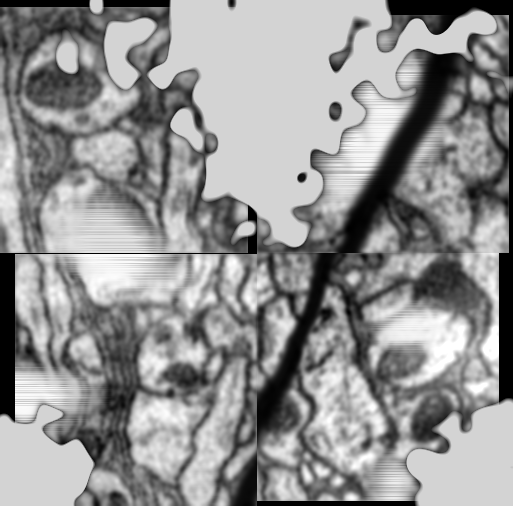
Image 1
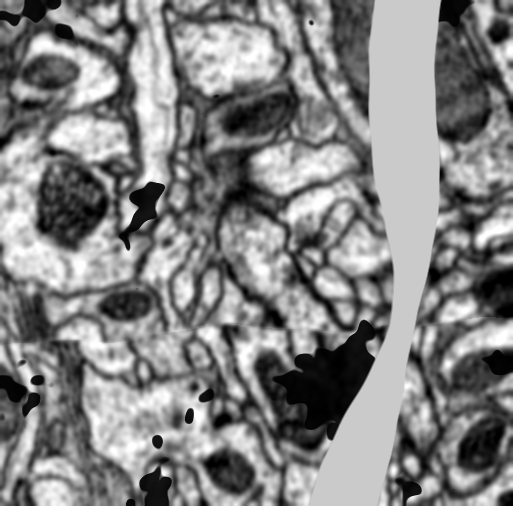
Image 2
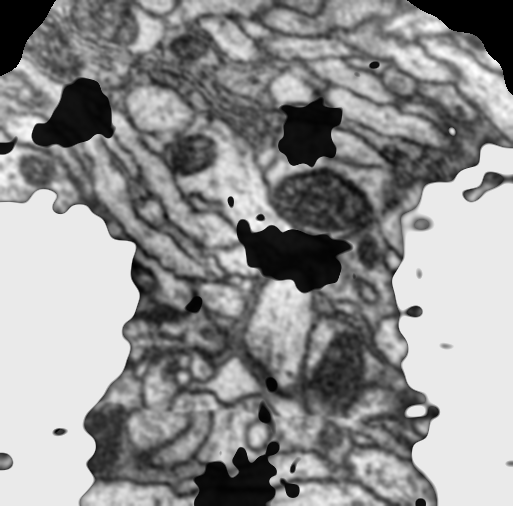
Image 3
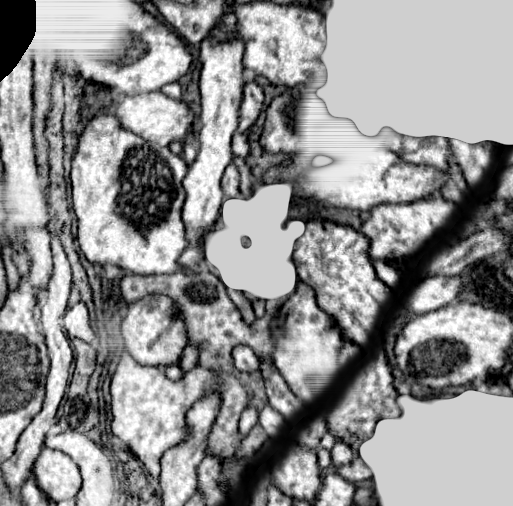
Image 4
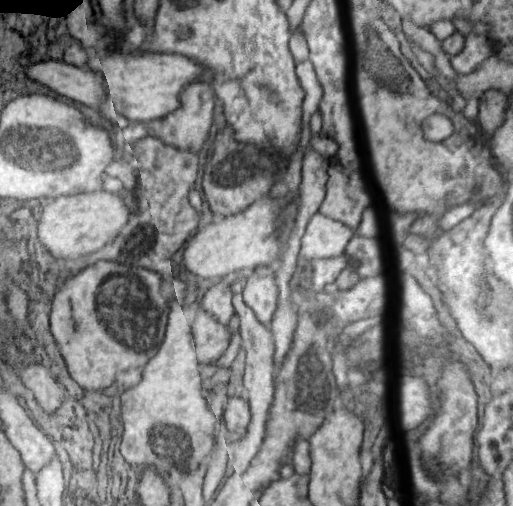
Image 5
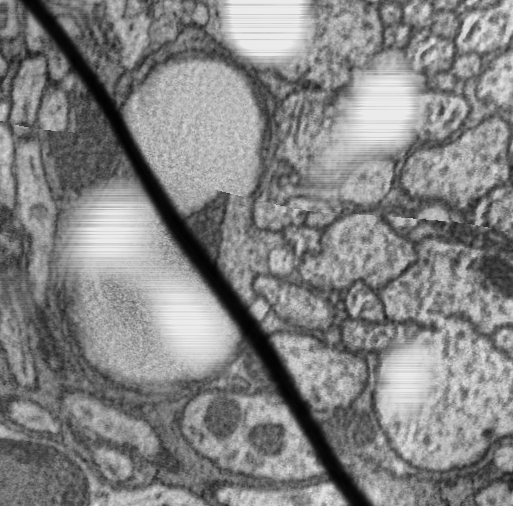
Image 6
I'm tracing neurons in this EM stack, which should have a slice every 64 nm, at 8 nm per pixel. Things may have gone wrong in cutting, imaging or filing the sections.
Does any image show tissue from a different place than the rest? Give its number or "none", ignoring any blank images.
6

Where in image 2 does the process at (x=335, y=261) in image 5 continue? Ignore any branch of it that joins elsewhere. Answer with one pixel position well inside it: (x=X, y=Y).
(x=306, y=268)

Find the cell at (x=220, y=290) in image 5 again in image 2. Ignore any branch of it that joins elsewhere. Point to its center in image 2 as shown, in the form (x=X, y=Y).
(x=183, y=284)

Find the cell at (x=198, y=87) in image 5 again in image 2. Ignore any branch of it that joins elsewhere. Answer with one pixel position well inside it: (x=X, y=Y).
(x=187, y=119)

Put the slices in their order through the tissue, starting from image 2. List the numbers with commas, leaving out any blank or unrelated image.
2, 4, 1, 3, 5

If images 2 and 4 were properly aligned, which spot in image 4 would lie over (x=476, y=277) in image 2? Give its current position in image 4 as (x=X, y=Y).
(x=473, y=259)

